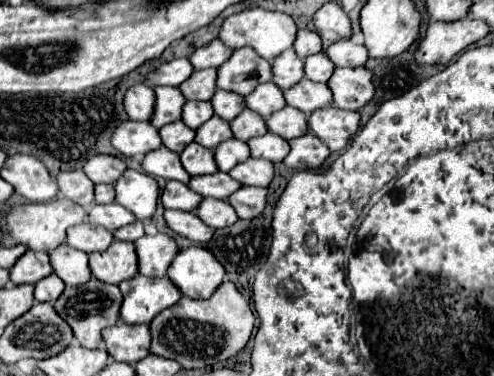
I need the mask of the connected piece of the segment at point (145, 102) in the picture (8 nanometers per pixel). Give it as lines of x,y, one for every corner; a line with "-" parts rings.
143,83
129,87
123,99
125,111
129,119
133,121
147,121
153,115
153,105
155,105
155,93
153,89
145,87

